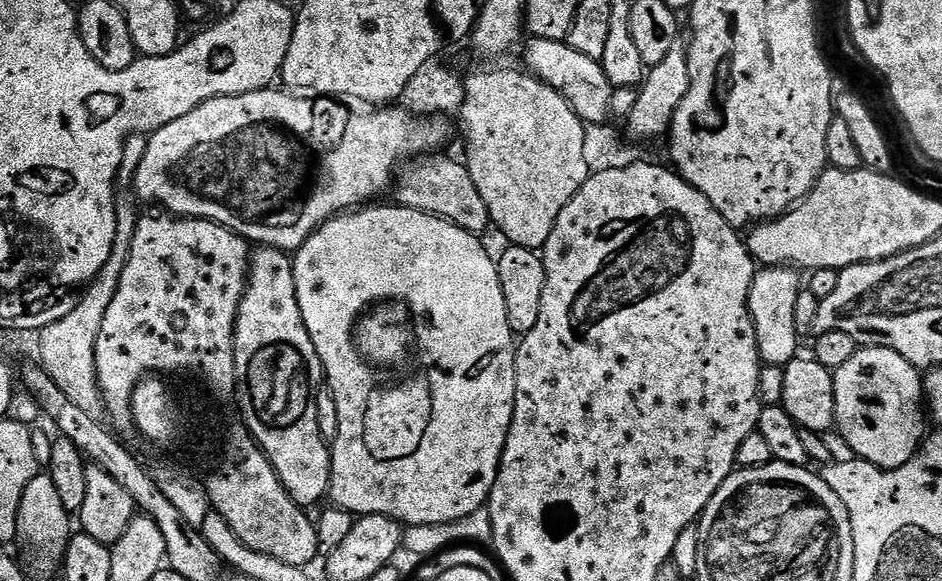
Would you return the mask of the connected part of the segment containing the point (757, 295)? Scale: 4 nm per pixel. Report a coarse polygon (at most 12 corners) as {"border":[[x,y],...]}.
{"border":[[764,266],[748,309],[764,364],[797,359],[794,305],[802,291],[792,266]]}

